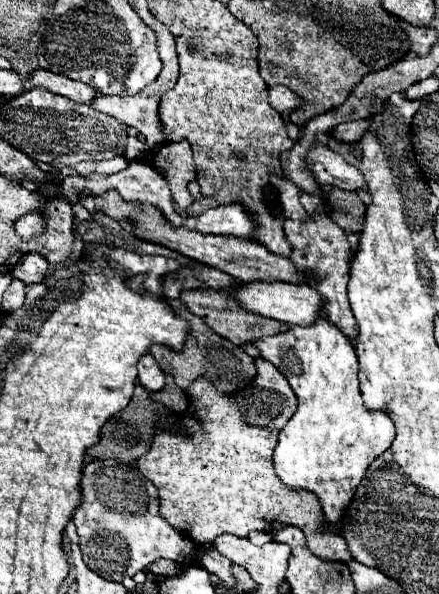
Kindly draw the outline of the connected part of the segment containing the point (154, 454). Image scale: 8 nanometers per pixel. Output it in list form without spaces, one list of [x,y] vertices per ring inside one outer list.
[[[257,359],[257,371],[259,371],[259,375],[255,377],[255,383],[251,383],[251,387],[247,387],[247,391],[241,391],[241,395],[219,395],[219,391],[211,385],[211,383],[207,383],[207,379],[197,379],[193,385],[191,385],[191,391],[189,391],[189,409],[183,413],[183,415],[179,415],[179,421],[189,429],[189,435],[187,437],[183,437],[183,435],[175,435],[173,431],[169,431],[167,427],[159,427],[159,431],[155,433],[155,439],[153,439],[153,445],[151,445],[151,449],[147,451],[147,455],[145,457],[141,457],[139,461],[137,461],[137,467],[139,467],[139,471],[157,487],[157,491],[159,491],[159,501],[161,501],[161,517],[171,525],[171,527],[175,527],[179,533],[187,533],[195,543],[213,543],[213,539],[217,537],[217,535],[221,535],[221,533],[231,533],[231,535],[235,535],[235,537],[247,537],[247,533],[249,531],[265,531],[265,533],[275,533],[275,531],[279,531],[279,529],[283,529],[283,527],[287,527],[287,525],[295,525],[295,527],[299,527],[303,533],[305,533],[305,537],[307,537],[307,547],[309,547],[309,551],[313,551],[317,557],[321,557],[321,559],[327,559],[327,561],[339,561],[339,563],[347,563],[349,559],[351,559],[351,555],[349,555],[349,549],[347,549],[347,543],[345,543],[345,539],[341,537],[341,535],[337,535],[337,533],[329,533],[329,531],[323,531],[323,519],[321,519],[321,515],[319,515],[319,501],[315,499],[315,495],[303,495],[303,491],[291,491],[287,485],[283,485],[281,483],[281,479],[277,479],[277,475],[275,475],[275,469],[273,469],[273,449],[275,449],[275,445],[277,445],[277,435],[279,435],[279,431],[287,425],[287,419],[291,419],[291,415],[295,413],[295,407],[297,407],[297,399],[295,399],[295,393],[291,391],[291,387],[289,387],[289,383],[287,383],[287,379],[269,363],[269,361],[265,361],[265,359]]]

